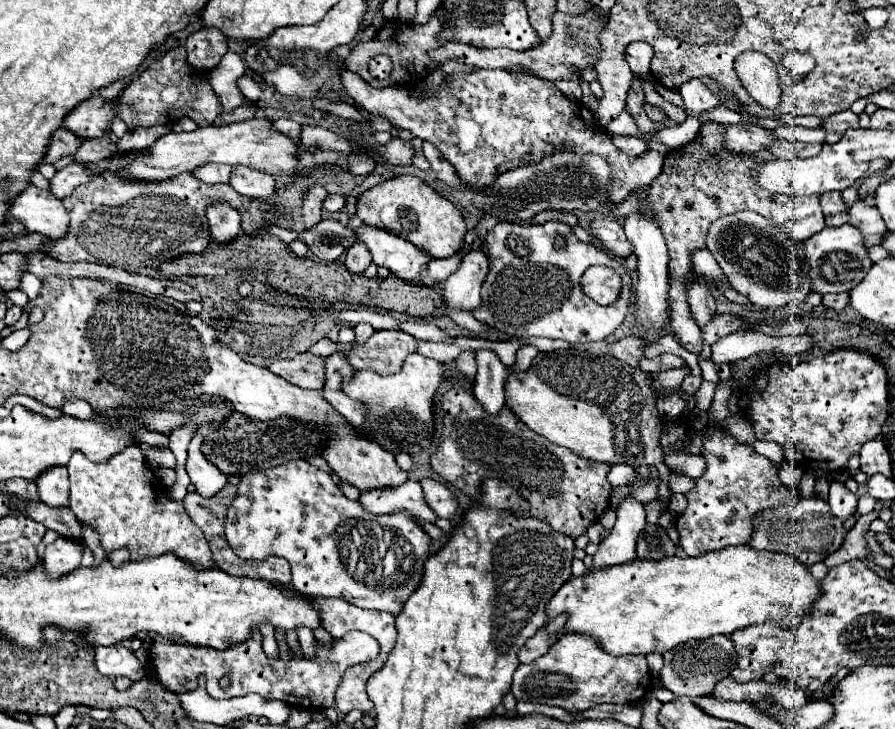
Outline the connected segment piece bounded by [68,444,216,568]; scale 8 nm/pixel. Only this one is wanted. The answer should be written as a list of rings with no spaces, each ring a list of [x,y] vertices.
[[[138,444],[128,446],[106,464],[94,464],[82,452],[74,452],[68,472],[70,510],[82,524],[98,532],[100,544],[108,554],[128,548],[130,558],[140,560],[172,552],[194,568],[216,568],[202,530],[190,520],[182,502],[166,496],[168,490],[146,466]]]

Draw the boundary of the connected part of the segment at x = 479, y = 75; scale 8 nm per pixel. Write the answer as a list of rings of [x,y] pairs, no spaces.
[[[338,66],[338,78],[342,82],[344,92],[360,108],[366,108],[374,116],[382,116],[382,118],[390,120],[392,126],[396,126],[400,130],[408,130],[420,140],[432,142],[442,152],[442,156],[456,168],[456,174],[460,176],[460,180],[474,190],[482,190],[484,186],[488,186],[496,180],[496,176],[498,176],[496,166],[498,164],[504,164],[504,162],[514,160],[514,158],[522,158],[528,152],[532,154],[530,164],[534,164],[534,162],[540,162],[542,158],[546,158],[554,152],[562,152],[558,146],[564,142],[572,144],[572,148],[570,148],[572,152],[578,152],[578,154],[580,152],[594,152],[594,154],[600,154],[602,158],[606,158],[606,162],[612,166],[612,184],[610,184],[608,192],[610,192],[610,200],[614,204],[624,202],[626,196],[636,186],[650,186],[652,180],[658,178],[660,170],[662,170],[664,156],[660,152],[648,150],[644,156],[638,156],[638,158],[626,156],[622,150],[616,150],[616,146],[612,146],[612,140],[596,124],[594,114],[584,104],[578,106],[576,102],[562,96],[562,92],[550,80],[542,80],[542,78],[536,78],[536,76],[530,76],[524,72],[476,70],[470,74],[448,74],[444,78],[444,82],[438,88],[432,88],[426,98],[422,98],[422,96],[418,96],[402,86],[372,88],[360,76],[346,70],[344,66]]]

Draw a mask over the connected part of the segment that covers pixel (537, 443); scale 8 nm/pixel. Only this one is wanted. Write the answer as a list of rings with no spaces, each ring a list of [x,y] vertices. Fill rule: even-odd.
[[[454,384],[452,390],[444,394],[438,410],[444,418],[444,442],[432,456],[434,472],[472,500],[480,498],[480,482],[484,478],[500,478],[522,494],[530,504],[532,516],[544,518],[554,530],[578,538],[610,504],[612,486],[606,474],[612,466],[582,458],[568,448],[548,442],[544,436],[528,430],[528,426],[510,412],[512,410],[504,406],[498,416],[486,414],[472,394],[472,384]]]

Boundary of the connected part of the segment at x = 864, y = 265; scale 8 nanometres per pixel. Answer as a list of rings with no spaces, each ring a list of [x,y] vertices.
[[[850,224],[838,228],[824,228],[822,232],[814,234],[810,240],[804,242],[804,250],[808,254],[812,266],[812,282],[814,292],[828,294],[828,292],[850,292],[856,282],[864,280],[864,274],[872,268],[872,260],[868,258],[868,248],[864,246],[864,236]]]

